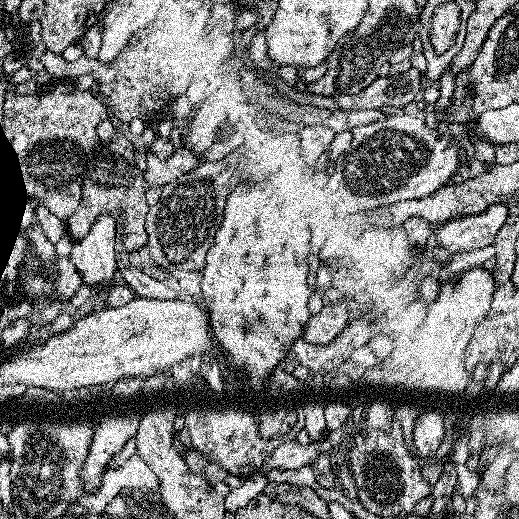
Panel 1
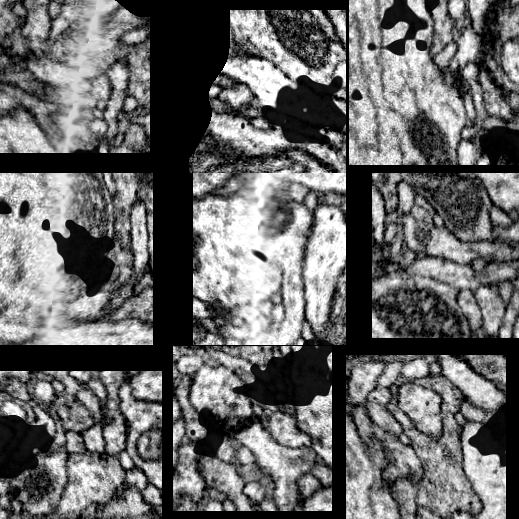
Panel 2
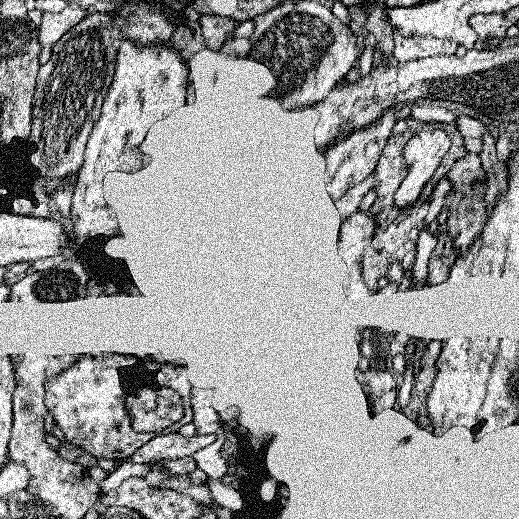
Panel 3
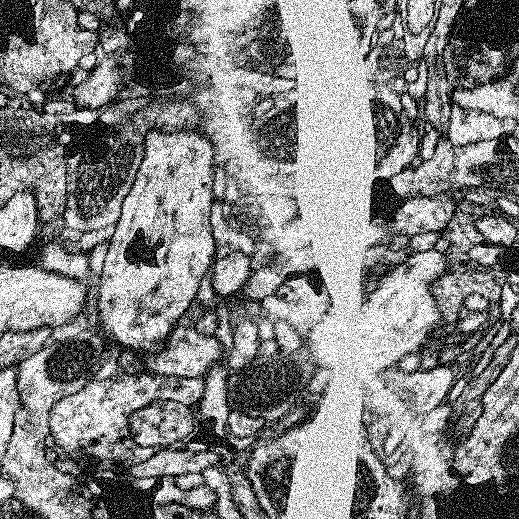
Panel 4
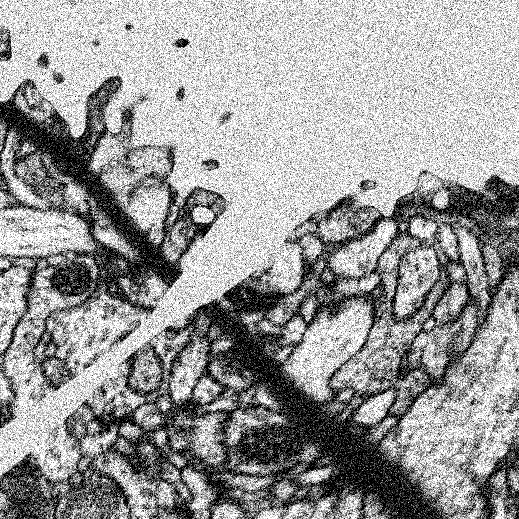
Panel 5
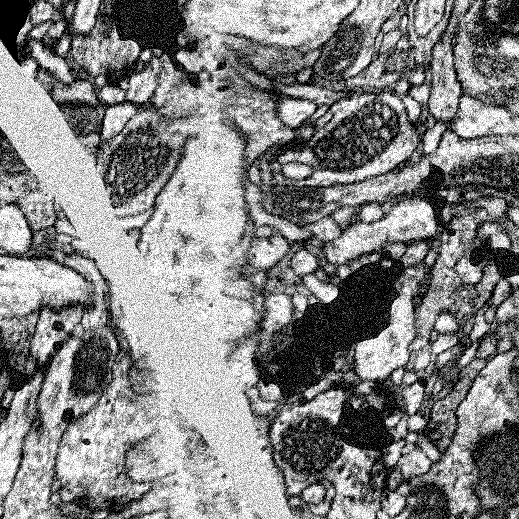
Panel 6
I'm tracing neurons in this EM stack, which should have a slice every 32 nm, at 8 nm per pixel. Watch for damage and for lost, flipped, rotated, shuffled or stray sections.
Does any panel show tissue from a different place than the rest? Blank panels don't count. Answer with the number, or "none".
none

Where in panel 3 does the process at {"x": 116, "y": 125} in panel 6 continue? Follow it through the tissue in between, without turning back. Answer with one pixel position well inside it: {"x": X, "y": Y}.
{"x": 54, "y": 24}

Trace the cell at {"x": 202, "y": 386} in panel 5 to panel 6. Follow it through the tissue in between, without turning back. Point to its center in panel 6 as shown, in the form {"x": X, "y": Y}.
{"x": 272, "y": 391}

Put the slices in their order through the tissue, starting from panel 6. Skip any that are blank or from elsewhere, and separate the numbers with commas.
6, 4, 3, 1, 5, 2

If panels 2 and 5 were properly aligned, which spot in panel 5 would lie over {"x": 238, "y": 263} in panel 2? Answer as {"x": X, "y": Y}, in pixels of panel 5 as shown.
{"x": 95, "y": 346}

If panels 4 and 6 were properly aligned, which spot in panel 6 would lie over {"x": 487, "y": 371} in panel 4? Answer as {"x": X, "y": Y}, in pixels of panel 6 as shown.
{"x": 453, "y": 391}

